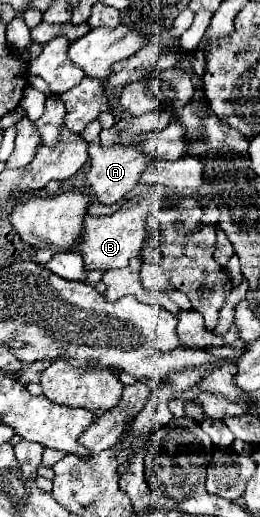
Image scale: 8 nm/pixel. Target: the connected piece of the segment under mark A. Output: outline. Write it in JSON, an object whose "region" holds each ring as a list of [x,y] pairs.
{"region":[[[89,143],[89,157],[91,167],[87,171],[87,183],[93,189],[95,197],[105,205],[113,205],[119,199],[123,199],[139,183],[139,175],[143,175],[145,167],[153,161],[149,155],[143,155],[143,151],[135,151],[135,147],[127,145],[103,147],[101,143]]]}

